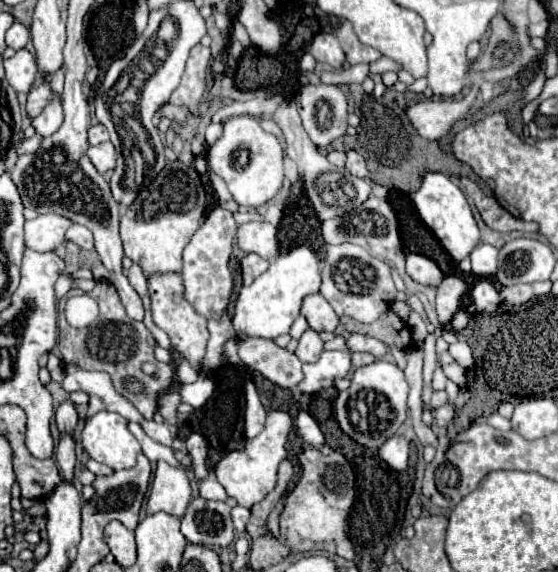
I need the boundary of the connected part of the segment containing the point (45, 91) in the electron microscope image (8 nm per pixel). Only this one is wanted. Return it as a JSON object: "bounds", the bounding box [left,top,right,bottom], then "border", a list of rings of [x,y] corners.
{"bounds":[27,82,53,118],"border":[[[43,82],[37,88],[33,88],[29,92],[29,98],[27,98],[27,114],[31,118],[35,118],[51,102],[51,98],[53,98],[53,90],[51,90],[51,86],[47,82]]]}

